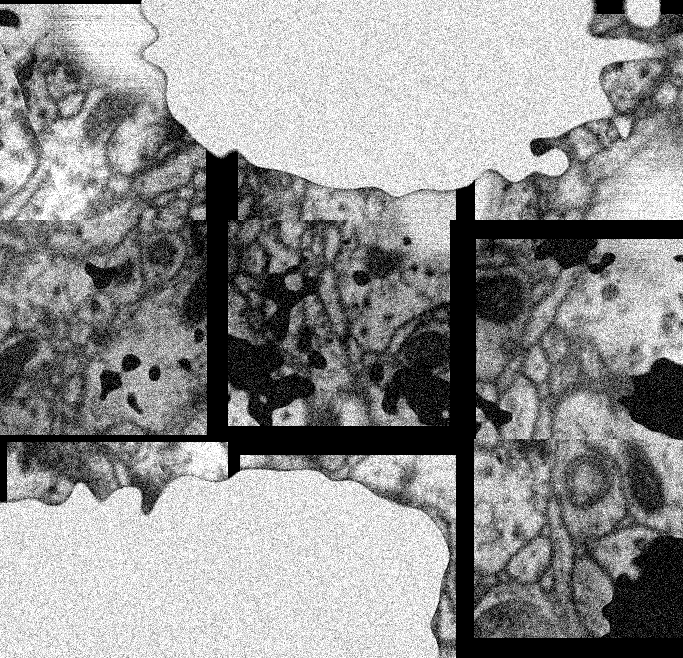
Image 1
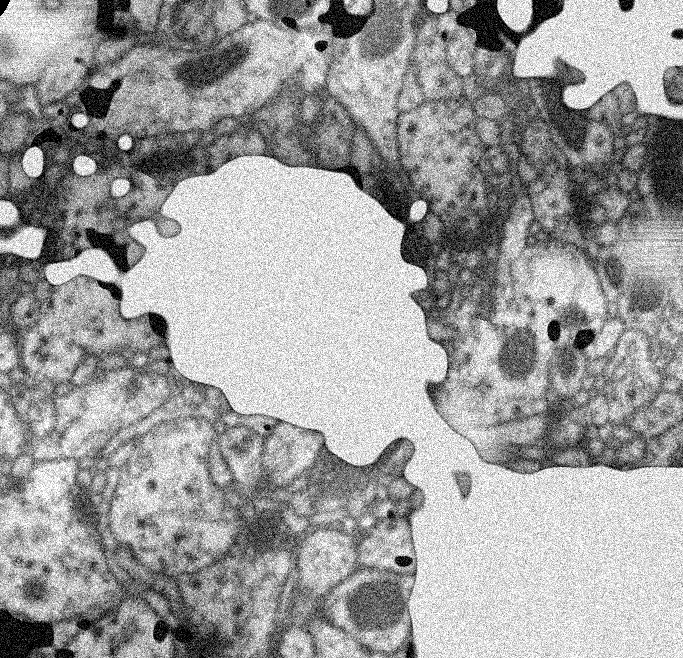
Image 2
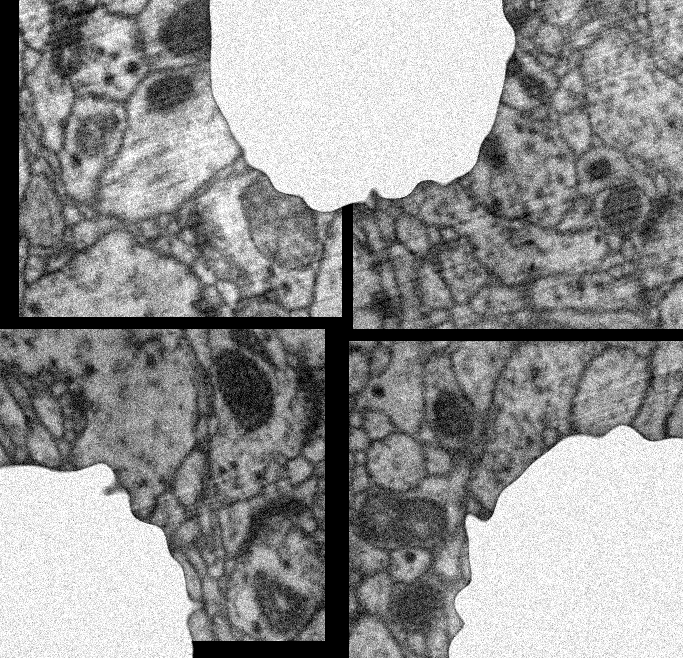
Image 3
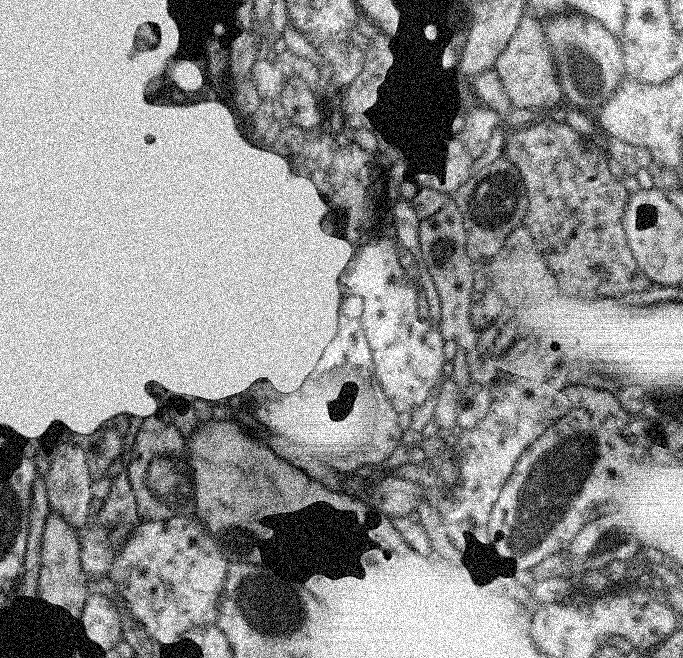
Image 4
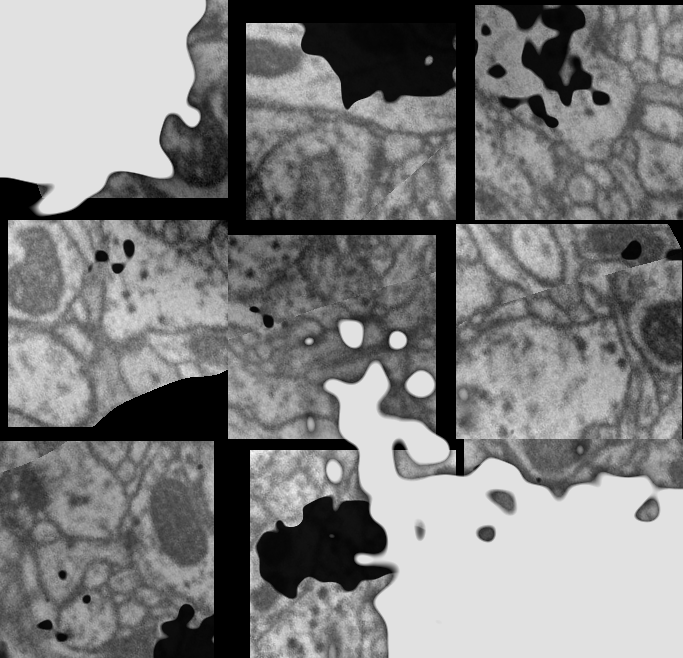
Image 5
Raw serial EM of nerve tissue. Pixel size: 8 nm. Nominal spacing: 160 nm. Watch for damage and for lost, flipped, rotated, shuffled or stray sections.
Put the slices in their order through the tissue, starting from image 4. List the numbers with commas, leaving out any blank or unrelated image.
4, 3, 5, 1, 2

